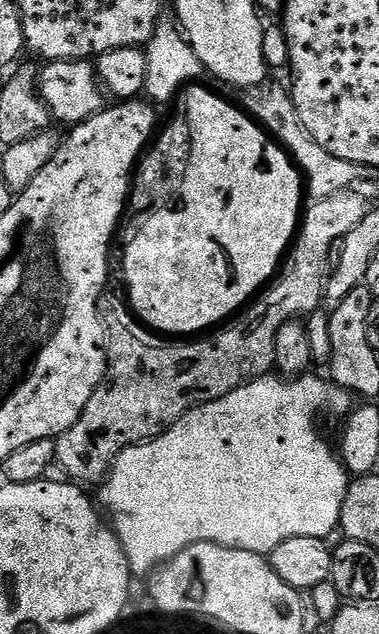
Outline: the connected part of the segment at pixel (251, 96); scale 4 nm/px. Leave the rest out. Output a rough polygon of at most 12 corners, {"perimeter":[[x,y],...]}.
{"perimeter":[[277,83],[245,92],[260,123],[287,130],[282,142],[312,200],[352,188],[362,168],[334,157],[297,123]]}

